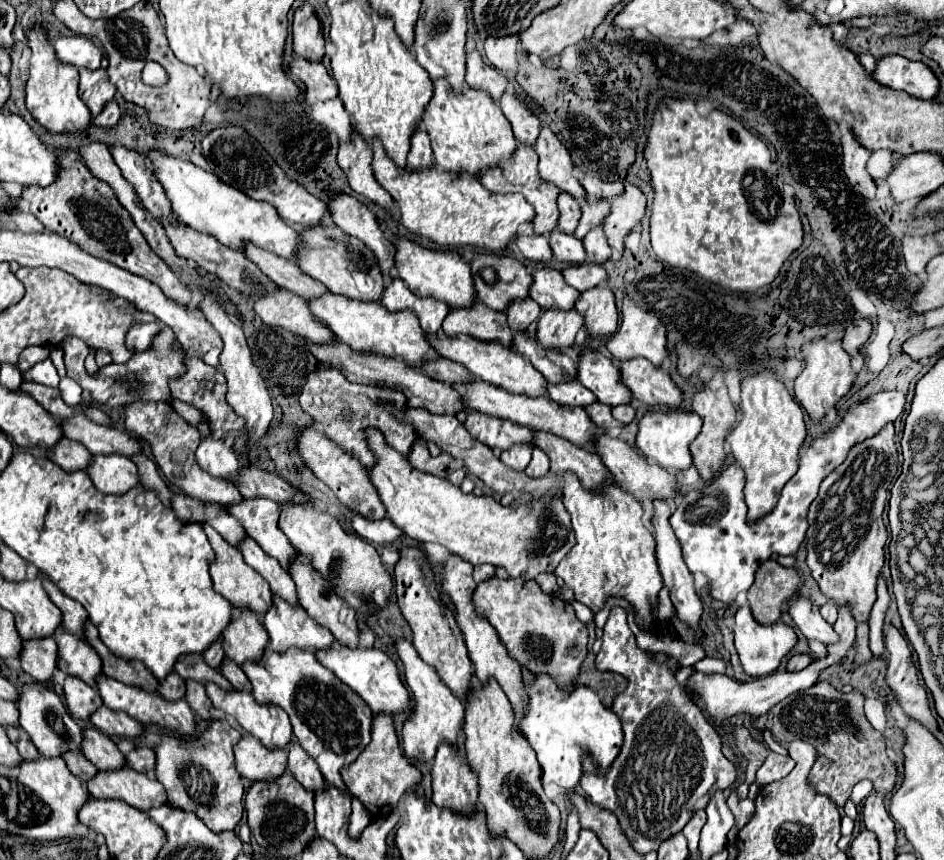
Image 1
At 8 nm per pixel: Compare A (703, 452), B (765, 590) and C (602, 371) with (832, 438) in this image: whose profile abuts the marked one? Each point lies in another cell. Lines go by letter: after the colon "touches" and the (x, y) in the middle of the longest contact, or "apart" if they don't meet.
A: touches (715, 476)
B: touches (755, 572)
C: apart

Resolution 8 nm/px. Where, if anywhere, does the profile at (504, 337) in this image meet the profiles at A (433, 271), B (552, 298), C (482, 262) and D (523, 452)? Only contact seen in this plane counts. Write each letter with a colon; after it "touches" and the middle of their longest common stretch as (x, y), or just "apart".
A: touches (464, 307)
B: apart
C: touches (490, 307)
D: apart

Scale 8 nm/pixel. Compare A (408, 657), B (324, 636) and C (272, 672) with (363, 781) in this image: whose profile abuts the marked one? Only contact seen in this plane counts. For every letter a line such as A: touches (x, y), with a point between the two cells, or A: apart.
A: touches (404, 751)
B: apart
C: touches (353, 762)

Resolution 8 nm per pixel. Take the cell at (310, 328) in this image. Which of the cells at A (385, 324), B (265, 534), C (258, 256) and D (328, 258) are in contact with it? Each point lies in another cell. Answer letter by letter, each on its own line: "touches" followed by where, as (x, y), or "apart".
A: touches (322, 321)
B: apart
C: touches (295, 293)
D: apart

